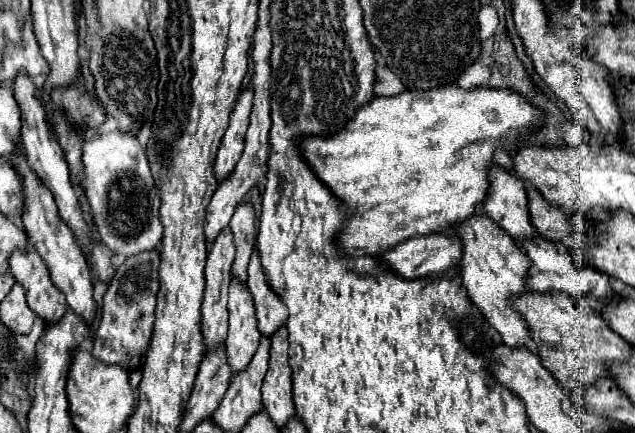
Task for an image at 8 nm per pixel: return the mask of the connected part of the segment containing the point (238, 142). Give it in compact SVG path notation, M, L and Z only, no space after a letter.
M248 87L240 93L236 107L230 115L230 127L224 133L222 145L218 149L216 155L216 163L214 163L214 175L218 179L218 183L222 183L236 167L236 163L242 157L244 151L244 135L248 129L248 111L252 111L252 91L248 91Z

